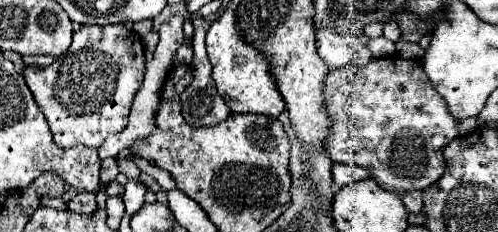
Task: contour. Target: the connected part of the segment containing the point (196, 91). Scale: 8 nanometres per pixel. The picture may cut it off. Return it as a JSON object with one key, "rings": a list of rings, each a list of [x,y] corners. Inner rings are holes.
{"rings":[[[195,16],[193,20],[193,66],[195,66],[195,76],[193,76],[193,84],[189,84],[183,94],[181,94],[181,112],[183,112],[183,118],[191,124],[191,126],[211,126],[211,124],[219,124],[223,122],[231,110],[227,110],[227,102],[223,102],[223,98],[219,98],[219,92],[215,90],[215,80],[211,78],[211,62],[207,58],[207,52],[205,52],[205,34],[211,26],[211,22],[207,18],[201,18],[201,16]]]}

